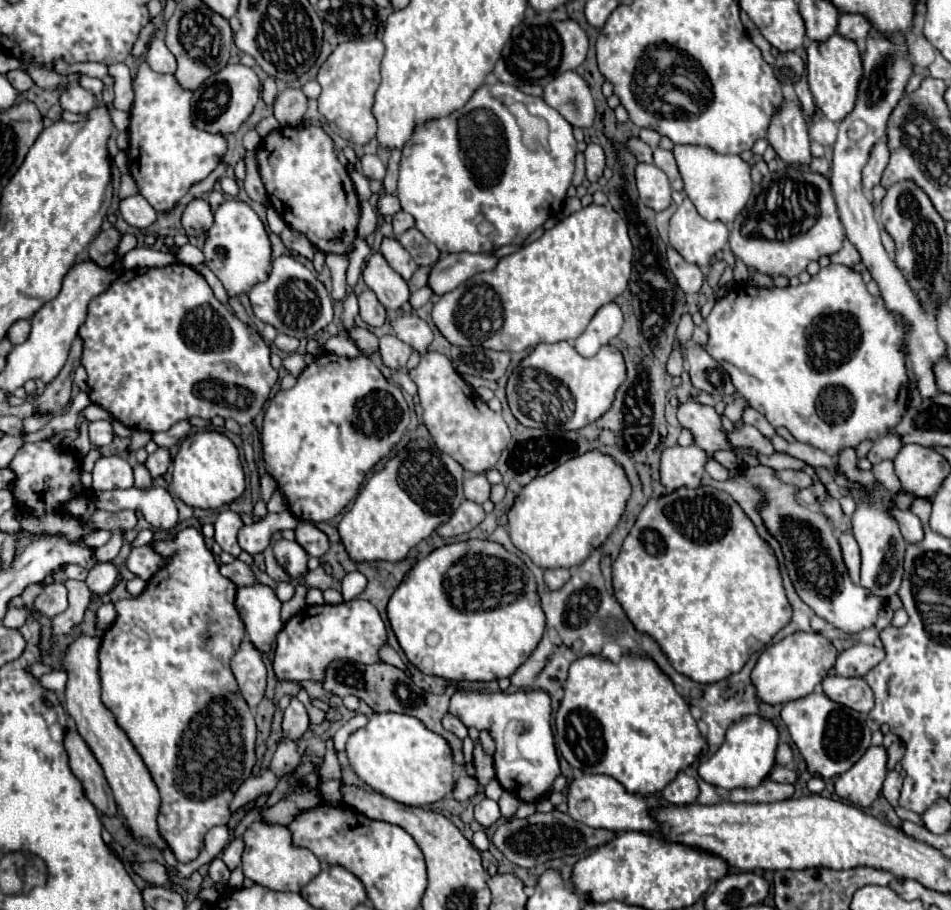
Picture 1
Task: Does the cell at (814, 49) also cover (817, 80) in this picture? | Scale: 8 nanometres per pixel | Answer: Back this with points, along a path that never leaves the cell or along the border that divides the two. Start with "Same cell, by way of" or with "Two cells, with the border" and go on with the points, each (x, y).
Same cell, by way of (813, 66)

